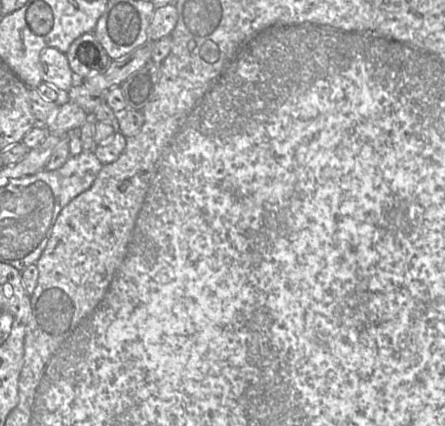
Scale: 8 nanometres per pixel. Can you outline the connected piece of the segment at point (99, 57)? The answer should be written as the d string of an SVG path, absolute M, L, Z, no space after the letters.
M92 32L74 40L65 54L73 71L73 86L82 84L84 78L104 71L112 62Z

